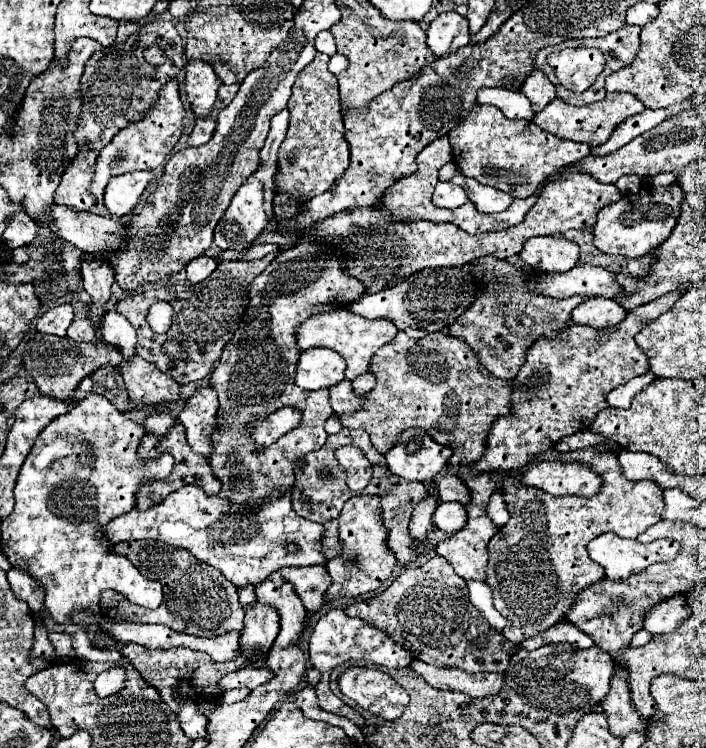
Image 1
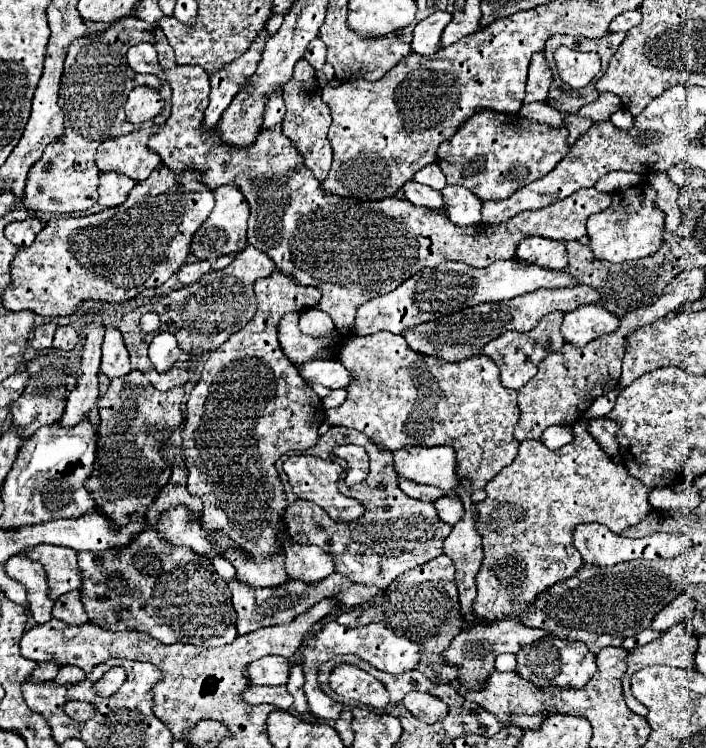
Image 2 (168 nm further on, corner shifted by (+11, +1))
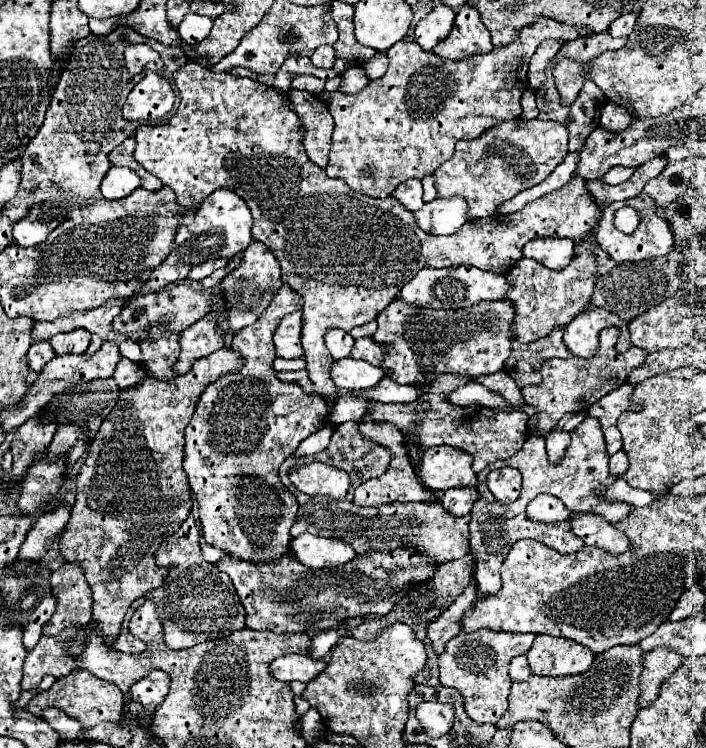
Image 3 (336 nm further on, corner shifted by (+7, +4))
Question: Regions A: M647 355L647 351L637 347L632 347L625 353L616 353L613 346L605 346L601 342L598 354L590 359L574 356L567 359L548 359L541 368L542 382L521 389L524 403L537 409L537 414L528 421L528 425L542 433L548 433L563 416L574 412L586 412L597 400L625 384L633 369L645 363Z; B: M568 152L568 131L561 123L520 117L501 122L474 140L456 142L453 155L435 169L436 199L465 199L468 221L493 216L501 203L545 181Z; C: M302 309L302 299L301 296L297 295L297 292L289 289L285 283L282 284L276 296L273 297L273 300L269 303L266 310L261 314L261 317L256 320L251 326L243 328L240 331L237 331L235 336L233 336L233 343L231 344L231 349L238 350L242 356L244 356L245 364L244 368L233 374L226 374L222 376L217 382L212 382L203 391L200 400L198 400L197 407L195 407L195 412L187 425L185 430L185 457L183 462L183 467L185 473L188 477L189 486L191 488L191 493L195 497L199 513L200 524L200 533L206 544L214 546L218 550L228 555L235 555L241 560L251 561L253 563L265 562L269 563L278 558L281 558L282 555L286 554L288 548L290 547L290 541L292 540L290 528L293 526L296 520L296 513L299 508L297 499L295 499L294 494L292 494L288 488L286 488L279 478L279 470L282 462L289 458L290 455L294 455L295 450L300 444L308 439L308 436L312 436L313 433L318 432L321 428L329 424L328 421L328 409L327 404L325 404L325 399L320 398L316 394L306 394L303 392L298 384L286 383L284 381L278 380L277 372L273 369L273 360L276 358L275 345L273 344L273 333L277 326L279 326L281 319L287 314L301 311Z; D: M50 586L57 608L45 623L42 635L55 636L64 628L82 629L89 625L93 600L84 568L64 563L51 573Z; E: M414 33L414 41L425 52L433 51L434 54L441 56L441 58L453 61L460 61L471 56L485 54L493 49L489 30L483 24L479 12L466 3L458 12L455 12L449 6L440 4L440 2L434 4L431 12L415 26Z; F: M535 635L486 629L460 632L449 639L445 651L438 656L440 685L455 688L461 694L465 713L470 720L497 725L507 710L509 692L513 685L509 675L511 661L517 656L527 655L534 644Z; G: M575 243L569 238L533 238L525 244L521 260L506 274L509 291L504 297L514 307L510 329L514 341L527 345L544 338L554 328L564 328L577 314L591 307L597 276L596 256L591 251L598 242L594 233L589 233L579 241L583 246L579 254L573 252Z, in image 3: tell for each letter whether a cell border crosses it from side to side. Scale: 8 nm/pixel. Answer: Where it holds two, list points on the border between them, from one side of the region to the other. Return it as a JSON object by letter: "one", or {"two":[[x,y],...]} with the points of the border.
{"A":"one","B":"one","C":"one","D":"one","E":{"two":[[456,12],[449,33],[432,50]]},"F":"one","G":{"two":[[575,254],[570,262],[560,269],[550,269],[534,259],[522,257]]}}

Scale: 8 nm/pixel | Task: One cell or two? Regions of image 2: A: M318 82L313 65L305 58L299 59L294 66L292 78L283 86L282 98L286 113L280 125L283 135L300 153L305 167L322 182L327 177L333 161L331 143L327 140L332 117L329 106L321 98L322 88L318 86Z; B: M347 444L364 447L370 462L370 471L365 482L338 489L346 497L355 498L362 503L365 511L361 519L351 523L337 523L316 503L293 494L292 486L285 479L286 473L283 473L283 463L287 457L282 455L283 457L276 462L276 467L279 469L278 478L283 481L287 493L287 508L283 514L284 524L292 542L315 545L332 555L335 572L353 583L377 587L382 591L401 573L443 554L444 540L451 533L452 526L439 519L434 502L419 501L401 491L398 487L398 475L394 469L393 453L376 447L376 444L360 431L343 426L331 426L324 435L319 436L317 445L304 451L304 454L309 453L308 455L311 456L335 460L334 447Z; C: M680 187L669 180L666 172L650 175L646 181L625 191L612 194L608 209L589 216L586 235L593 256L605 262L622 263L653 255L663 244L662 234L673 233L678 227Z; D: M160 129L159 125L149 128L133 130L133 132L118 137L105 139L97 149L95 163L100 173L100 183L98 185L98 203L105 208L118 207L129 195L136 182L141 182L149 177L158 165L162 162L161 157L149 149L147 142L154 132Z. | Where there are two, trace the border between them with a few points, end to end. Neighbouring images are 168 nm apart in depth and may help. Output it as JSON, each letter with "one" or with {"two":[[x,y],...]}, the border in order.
{"A":"one","B":"one","C":{"two":[[646,181],[656,192],[655,202],[664,213],[664,226]]},"D":{"two":[[102,174],[107,171],[116,171],[126,174],[135,182]]}}

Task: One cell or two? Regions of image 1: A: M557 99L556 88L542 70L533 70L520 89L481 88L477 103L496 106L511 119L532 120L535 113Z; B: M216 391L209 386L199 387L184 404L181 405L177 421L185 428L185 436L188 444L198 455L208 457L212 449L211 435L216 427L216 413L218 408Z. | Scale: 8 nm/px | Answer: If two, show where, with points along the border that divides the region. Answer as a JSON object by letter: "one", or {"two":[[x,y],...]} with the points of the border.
{"A":{"two":[[519,89],[528,100],[534,113]]},"B":"one"}

